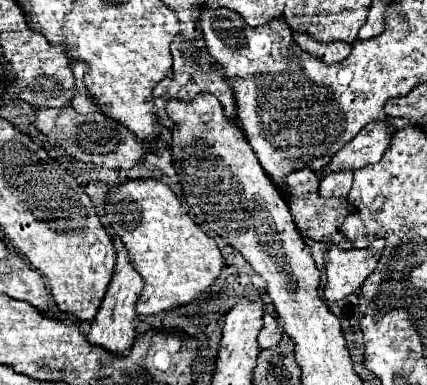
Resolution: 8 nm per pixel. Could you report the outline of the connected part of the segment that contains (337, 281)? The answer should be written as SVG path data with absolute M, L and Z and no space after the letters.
M378 239L364 250L352 248L344 252L336 246L328 248L324 254L324 266L328 276L328 284L324 286L324 298L328 302L338 302L356 292L376 268L384 247L385 240Z

